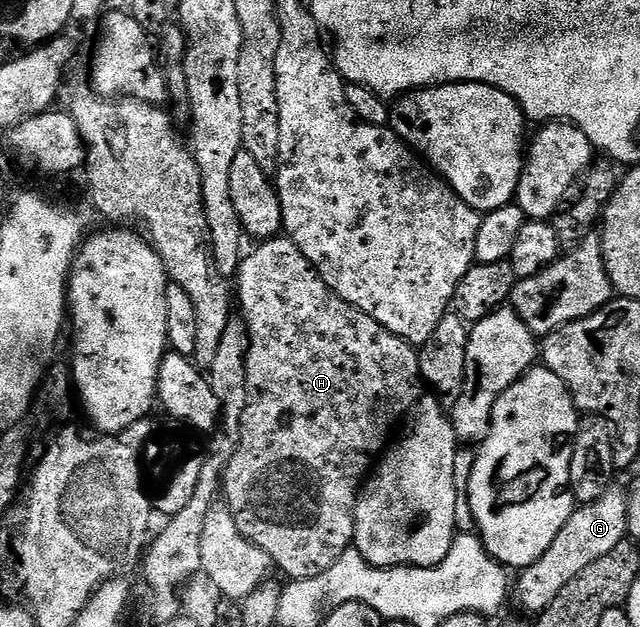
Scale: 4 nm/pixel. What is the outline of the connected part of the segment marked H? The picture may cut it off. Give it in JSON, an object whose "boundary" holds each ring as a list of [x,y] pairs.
{"boundary":[[[277,236],[261,241],[256,251],[245,253],[240,270],[234,279],[234,290],[238,295],[238,306],[242,311],[244,322],[248,326],[248,406],[240,415],[240,438],[236,451],[227,459],[222,479],[222,498],[228,510],[234,516],[234,524],[242,536],[250,539],[255,546],[262,548],[270,556],[273,567],[285,574],[285,579],[309,578],[318,576],[330,568],[353,545],[356,522],[356,500],[373,469],[374,463],[385,453],[389,445],[388,437],[392,429],[403,423],[406,416],[422,397],[422,379],[420,376],[420,355],[412,343],[394,336],[378,320],[366,316],[358,308],[346,304],[322,280],[322,276],[312,267],[310,260],[287,236]]]}

